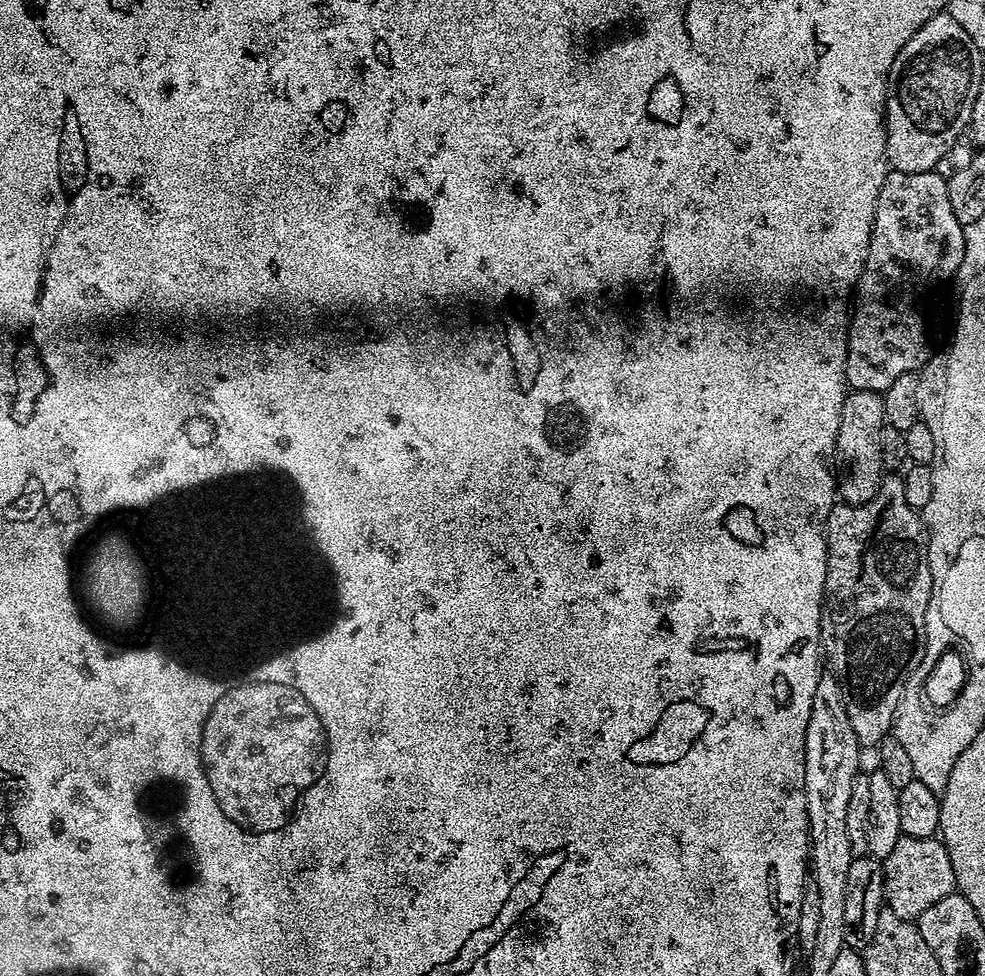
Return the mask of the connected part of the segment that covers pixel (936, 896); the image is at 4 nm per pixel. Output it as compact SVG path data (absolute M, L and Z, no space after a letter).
M902 835L898 838L894 850L882 862L884 865L884 903L898 918L919 921L920 916L934 906L934 902L942 902L942 898L953 895L957 891L954 878L954 866L950 862L950 854L940 838L910 838Z

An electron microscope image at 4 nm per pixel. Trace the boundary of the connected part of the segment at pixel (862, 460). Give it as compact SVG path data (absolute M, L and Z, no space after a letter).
M849 391L842 402L838 438L834 453L834 479L839 499L846 504L870 502L878 490L886 469L882 462L880 435L884 423L884 397L879 392Z

